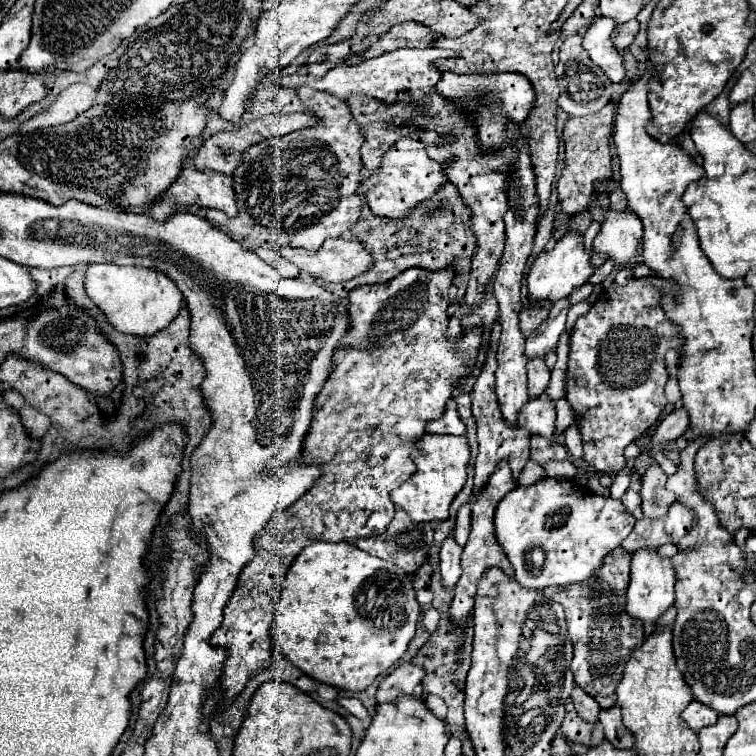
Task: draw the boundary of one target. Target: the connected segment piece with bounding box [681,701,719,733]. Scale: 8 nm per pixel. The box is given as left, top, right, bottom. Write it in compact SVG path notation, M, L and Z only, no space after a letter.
M693 701L683 713L681 713L681 719L689 725L689 729L693 729L695 733L707 725L713 725L717 721L717 713L705 705L701 705L699 701Z

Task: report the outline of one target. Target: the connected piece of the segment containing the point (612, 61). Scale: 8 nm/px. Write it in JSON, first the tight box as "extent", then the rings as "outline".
{"extent":[583,17,625,83],"outline":[[[595,17],[589,29],[583,35],[583,49],[589,53],[591,61],[599,65],[613,83],[621,83],[625,79],[623,57],[613,49],[611,31],[615,29],[615,21],[609,17]]]}

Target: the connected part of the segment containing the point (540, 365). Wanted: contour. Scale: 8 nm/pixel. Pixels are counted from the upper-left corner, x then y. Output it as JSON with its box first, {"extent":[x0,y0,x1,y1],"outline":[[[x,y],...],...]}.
{"extent":[527,361,549,397],"outline":[[[529,361],[527,363],[527,373],[529,373],[529,397],[539,397],[545,387],[549,385],[549,371],[545,367],[545,361]]]}

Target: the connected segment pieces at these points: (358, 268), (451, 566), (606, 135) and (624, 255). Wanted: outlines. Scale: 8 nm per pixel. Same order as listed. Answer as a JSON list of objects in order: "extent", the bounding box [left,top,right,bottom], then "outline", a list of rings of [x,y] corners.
[{"extent":[271,237,373,281],"outline":[[[335,237],[335,239],[329,239],[321,245],[321,249],[317,251],[307,251],[307,249],[291,249],[291,247],[277,247],[273,245],[271,249],[279,251],[287,261],[295,263],[301,271],[313,275],[313,277],[321,277],[325,281],[347,281],[347,279],[353,279],[361,273],[365,273],[371,263],[373,263],[373,257],[363,249],[363,245],[357,241],[357,239],[343,239],[343,237]]]},{"extent":[441,537,463,591],"outline":[[[447,537],[441,545],[441,583],[445,589],[453,591],[459,577],[461,577],[461,553],[463,549],[453,541],[453,537]]]},{"extent":[557,103,615,215],"outline":[[[607,103],[599,113],[575,117],[565,123],[563,139],[565,139],[565,167],[557,181],[559,205],[567,215],[581,213],[589,207],[593,189],[597,181],[611,179],[611,135],[615,121],[615,103]]]},{"extent":[593,211,643,267],"outline":[[[607,211],[601,231],[593,241],[593,251],[605,255],[617,267],[631,267],[637,261],[641,237],[643,227],[635,213]]]}]

